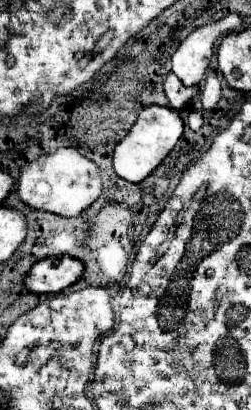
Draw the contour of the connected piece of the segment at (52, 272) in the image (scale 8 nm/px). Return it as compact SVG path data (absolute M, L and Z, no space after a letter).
M49 257L37 261L25 275L23 285L31 293L59 293L83 273L83 263L73 257Z

